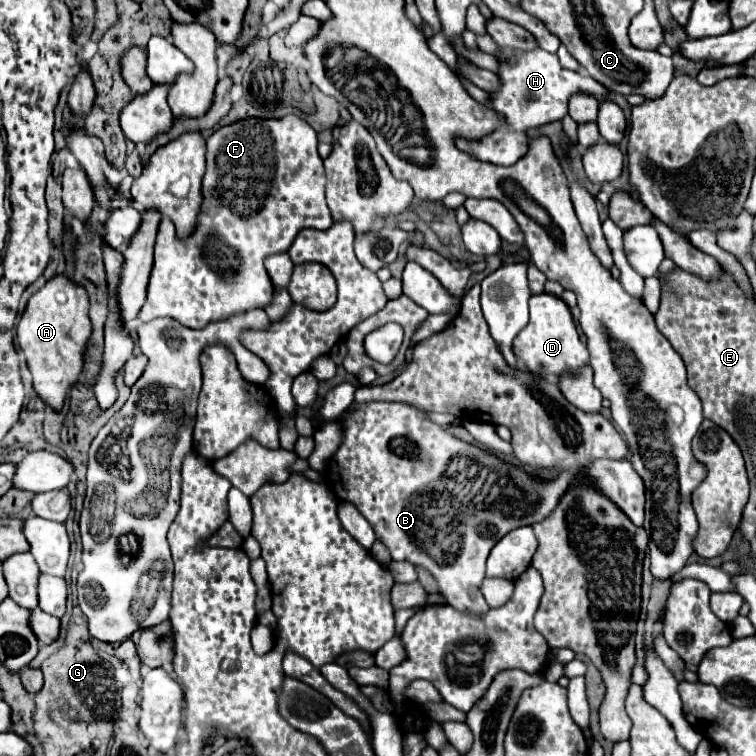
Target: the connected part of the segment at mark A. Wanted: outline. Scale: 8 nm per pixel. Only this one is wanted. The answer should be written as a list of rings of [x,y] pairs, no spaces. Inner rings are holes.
[[[56,276],[50,282],[46,282],[44,288],[40,288],[30,300],[28,306],[21,314],[16,325],[17,339],[20,340],[20,348],[28,368],[32,372],[32,384],[38,396],[52,406],[54,410],[60,410],[64,404],[64,398],[68,390],[74,386],[82,372],[82,354],[86,348],[86,342],[92,334],[92,324],[88,318],[88,294],[84,288],[76,286],[66,276]],[[56,292],[66,292],[68,300],[60,304],[56,300]]]

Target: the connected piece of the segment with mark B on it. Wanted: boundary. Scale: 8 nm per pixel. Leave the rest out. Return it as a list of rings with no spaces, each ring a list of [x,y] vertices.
[[[354,404],[350,406],[350,412],[338,416],[338,422],[342,426],[342,442],[324,470],[324,484],[338,500],[350,502],[358,508],[374,528],[376,538],[388,548],[392,560],[406,560],[430,570],[438,582],[438,594],[456,610],[474,614],[490,610],[480,592],[480,584],[484,580],[486,558],[492,546],[510,530],[532,526],[548,518],[556,502],[564,496],[564,490],[580,480],[596,486],[636,526],[642,526],[644,522],[644,482],[632,468],[630,460],[600,460],[588,466],[588,470],[576,470],[576,474],[564,470],[564,474],[544,480],[538,474],[528,474],[522,466],[504,462],[504,458],[496,458],[496,454],[454,438],[446,428],[434,424],[426,410],[410,404]]]

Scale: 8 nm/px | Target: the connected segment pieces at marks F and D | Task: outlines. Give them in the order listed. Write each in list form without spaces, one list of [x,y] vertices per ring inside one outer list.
[[[284,116],[284,118],[278,118],[278,120],[262,120],[262,118],[246,118],[246,120],[238,120],[234,124],[228,124],[228,126],[222,126],[218,128],[208,140],[206,140],[206,146],[208,146],[208,152],[206,152],[206,174],[204,174],[204,180],[202,180],[202,196],[204,196],[204,202],[202,202],[202,208],[200,208],[200,214],[198,214],[198,224],[194,228],[194,232],[180,240],[176,236],[176,230],[172,226],[172,222],[168,218],[162,218],[160,226],[158,226],[158,236],[156,236],[156,246],[154,246],[154,268],[152,268],[152,274],[150,274],[150,282],[148,282],[148,298],[146,298],[146,304],[142,306],[138,318],[142,322],[148,322],[152,318],[160,318],[160,316],[168,316],[168,318],[174,318],[178,320],[182,326],[192,326],[192,328],[204,328],[208,322],[214,322],[214,320],[224,320],[232,314],[238,314],[238,312],[246,312],[246,310],[252,310],[252,308],[264,308],[270,298],[272,298],[272,280],[264,268],[264,258],[270,256],[270,254],[280,254],[280,252],[286,252],[296,234],[302,230],[302,228],[322,228],[322,230],[328,230],[334,222],[332,222],[332,216],[330,216],[330,210],[326,206],[326,198],[324,198],[324,184],[326,184],[326,174],[324,174],[324,166],[322,166],[322,158],[318,156],[318,138],[316,138],[316,132],[312,130],[312,126],[308,126],[306,120],[302,120],[300,116]]]
[[[538,294],[530,298],[530,322],[514,338],[512,348],[520,362],[524,362],[524,366],[534,374],[542,372],[544,376],[558,376],[564,370],[576,370],[578,366],[588,364],[588,348],[578,338],[568,306],[552,294]]]

